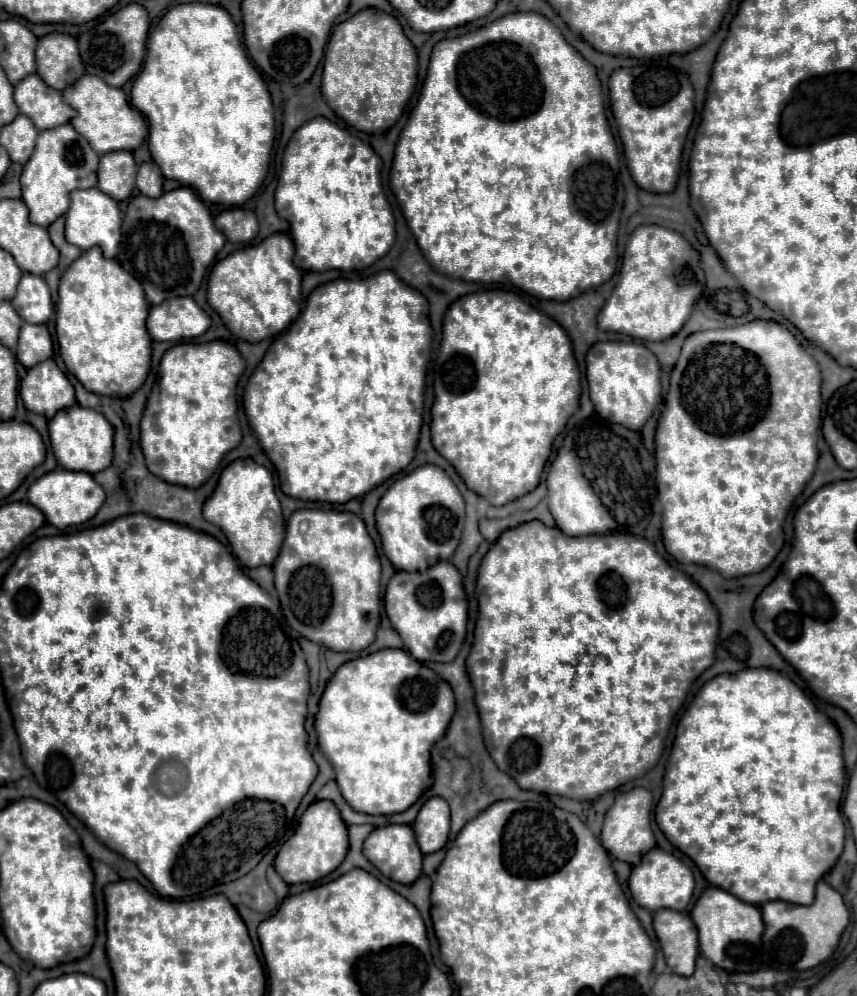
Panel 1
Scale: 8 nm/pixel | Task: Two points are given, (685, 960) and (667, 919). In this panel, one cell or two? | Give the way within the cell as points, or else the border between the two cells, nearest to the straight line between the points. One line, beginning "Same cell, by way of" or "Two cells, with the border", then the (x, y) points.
Same cell, by way of (672, 937)

